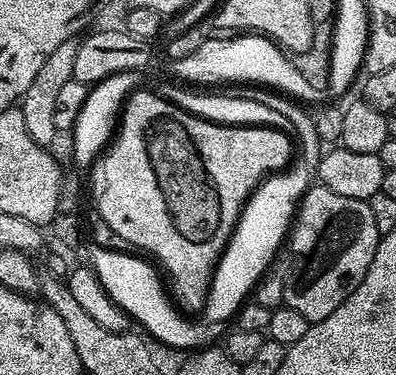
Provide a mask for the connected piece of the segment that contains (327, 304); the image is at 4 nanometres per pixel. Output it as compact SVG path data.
M321 184L312 185L298 204L288 234L292 265L286 277L283 303L300 312L309 323L332 316L360 280L364 280L368 264L376 256L379 237L369 202L339 196Z

